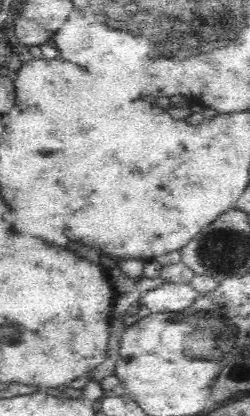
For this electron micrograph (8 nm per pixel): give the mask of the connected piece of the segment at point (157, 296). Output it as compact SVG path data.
M164 283L157 289L149 290L141 297L141 302L152 313L180 312L187 309L198 295L190 284Z

